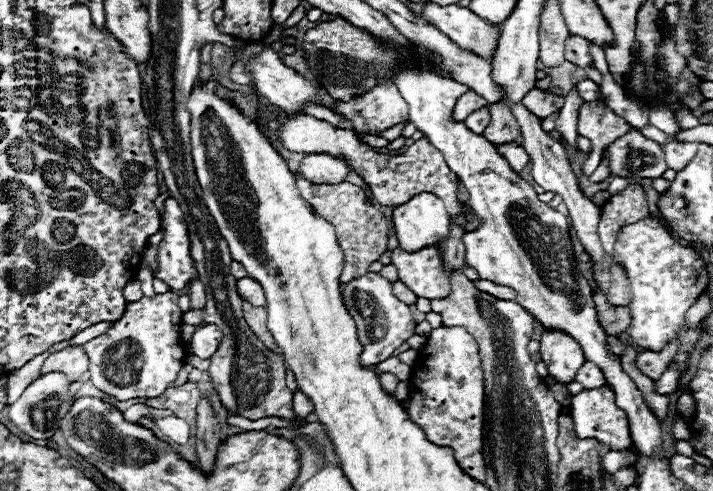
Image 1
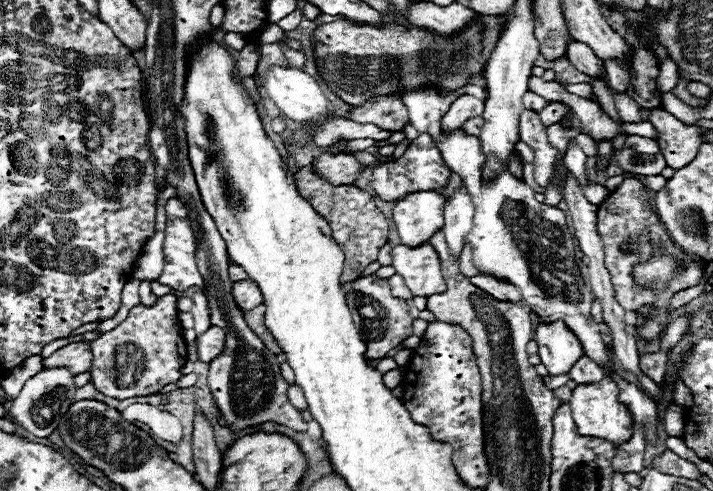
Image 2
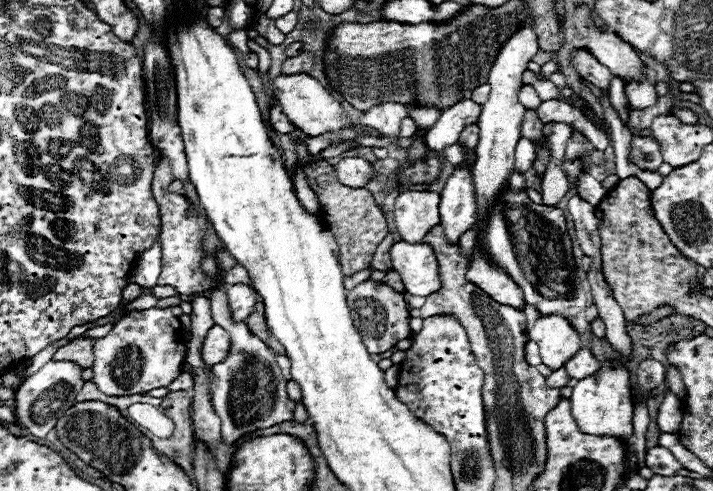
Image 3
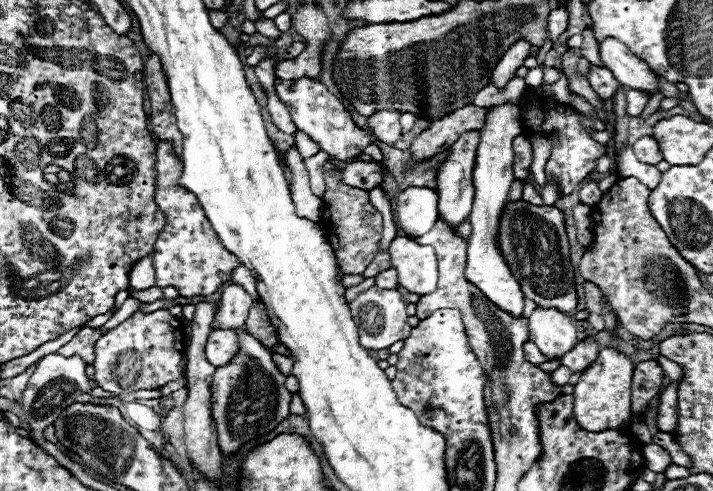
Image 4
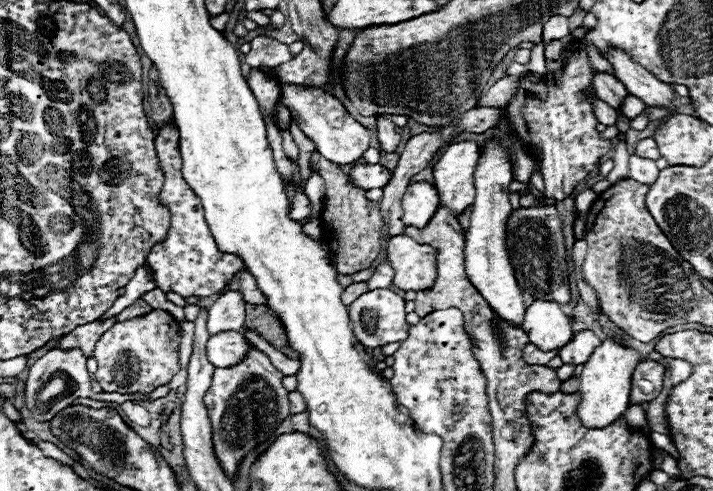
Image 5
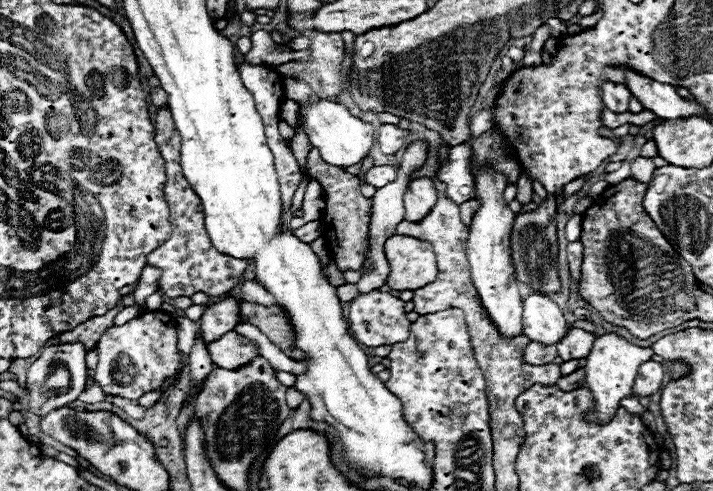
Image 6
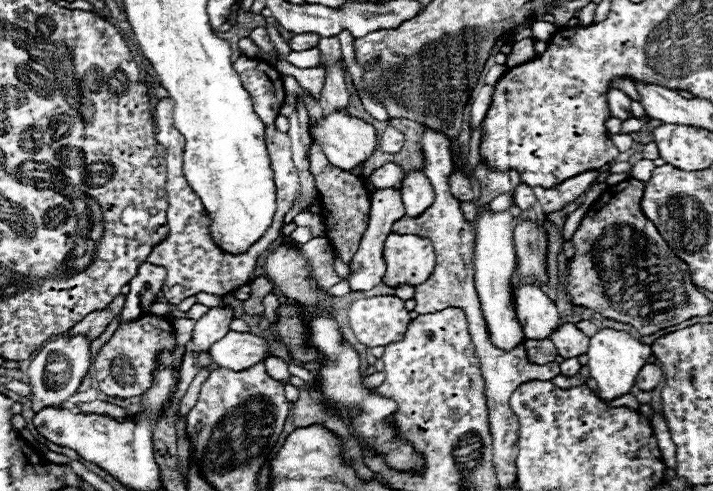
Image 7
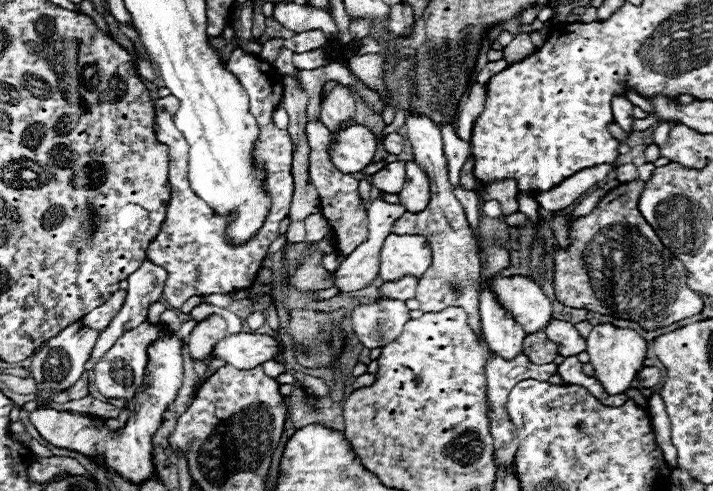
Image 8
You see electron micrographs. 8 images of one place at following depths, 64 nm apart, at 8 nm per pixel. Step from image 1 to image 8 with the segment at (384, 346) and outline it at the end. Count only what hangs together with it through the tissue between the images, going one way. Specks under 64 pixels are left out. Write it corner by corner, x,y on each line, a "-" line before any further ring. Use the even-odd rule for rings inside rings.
378,300
370,306
358,306
350,314
352,328
364,348
384,348
404,332
410,310
402,300

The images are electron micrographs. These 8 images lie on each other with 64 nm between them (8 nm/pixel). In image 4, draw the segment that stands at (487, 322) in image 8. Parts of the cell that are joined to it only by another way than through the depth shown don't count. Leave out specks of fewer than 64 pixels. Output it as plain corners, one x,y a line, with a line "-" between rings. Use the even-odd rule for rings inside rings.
504,104
490,108
490,114
486,116
486,124
480,130
480,146
478,146
478,156
476,156
476,166
472,172
476,196
474,196
474,206
470,212
470,224
472,224
472,234
468,238
468,248
466,248
466,278
480,288
480,292
500,310
512,314
514,318
522,316
524,312
524,292
520,290
520,284
512,276
500,248
498,248
498,224
500,216
504,212
504,206
508,204
508,192
510,184
514,180
512,174
512,162
514,162
514,150
512,150
512,140
522,132
520,128
520,108
516,104

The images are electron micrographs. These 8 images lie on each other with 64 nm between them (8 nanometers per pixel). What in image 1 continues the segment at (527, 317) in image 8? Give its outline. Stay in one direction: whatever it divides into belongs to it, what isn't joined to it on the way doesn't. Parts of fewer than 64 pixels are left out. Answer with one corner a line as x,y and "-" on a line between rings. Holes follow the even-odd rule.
544,330
540,338
540,356
550,376
558,382
572,382
576,370
584,362
580,344
562,330

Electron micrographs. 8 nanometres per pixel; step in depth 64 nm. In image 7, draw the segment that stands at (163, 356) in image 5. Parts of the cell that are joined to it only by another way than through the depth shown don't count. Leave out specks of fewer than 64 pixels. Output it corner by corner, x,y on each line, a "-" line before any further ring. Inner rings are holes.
146,314
136,322
126,322
102,346
94,362
94,376
100,392
114,398
142,396
152,386
152,370
156,370
156,364
158,364
156,352
172,350
174,344
176,344
174,330
166,318
156,318
152,314

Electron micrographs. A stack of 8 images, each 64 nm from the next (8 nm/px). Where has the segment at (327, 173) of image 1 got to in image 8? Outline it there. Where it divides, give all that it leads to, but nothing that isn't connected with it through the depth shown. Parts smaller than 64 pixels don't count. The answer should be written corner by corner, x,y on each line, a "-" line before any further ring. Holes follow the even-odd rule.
392,162
374,174
370,184
380,192
400,194
404,188
404,178
404,162

